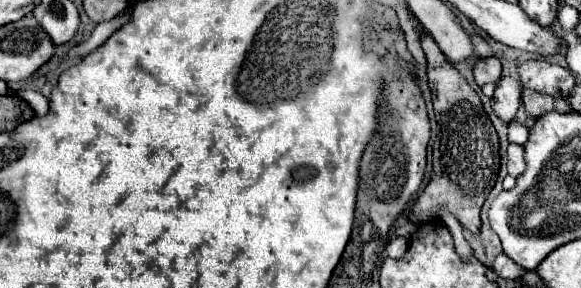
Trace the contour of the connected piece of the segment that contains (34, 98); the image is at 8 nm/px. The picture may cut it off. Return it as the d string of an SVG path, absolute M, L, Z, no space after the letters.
M18 91L18 97L22 97L30 107L34 109L36 115L46 115L48 113L48 99L38 93L38 91Z

